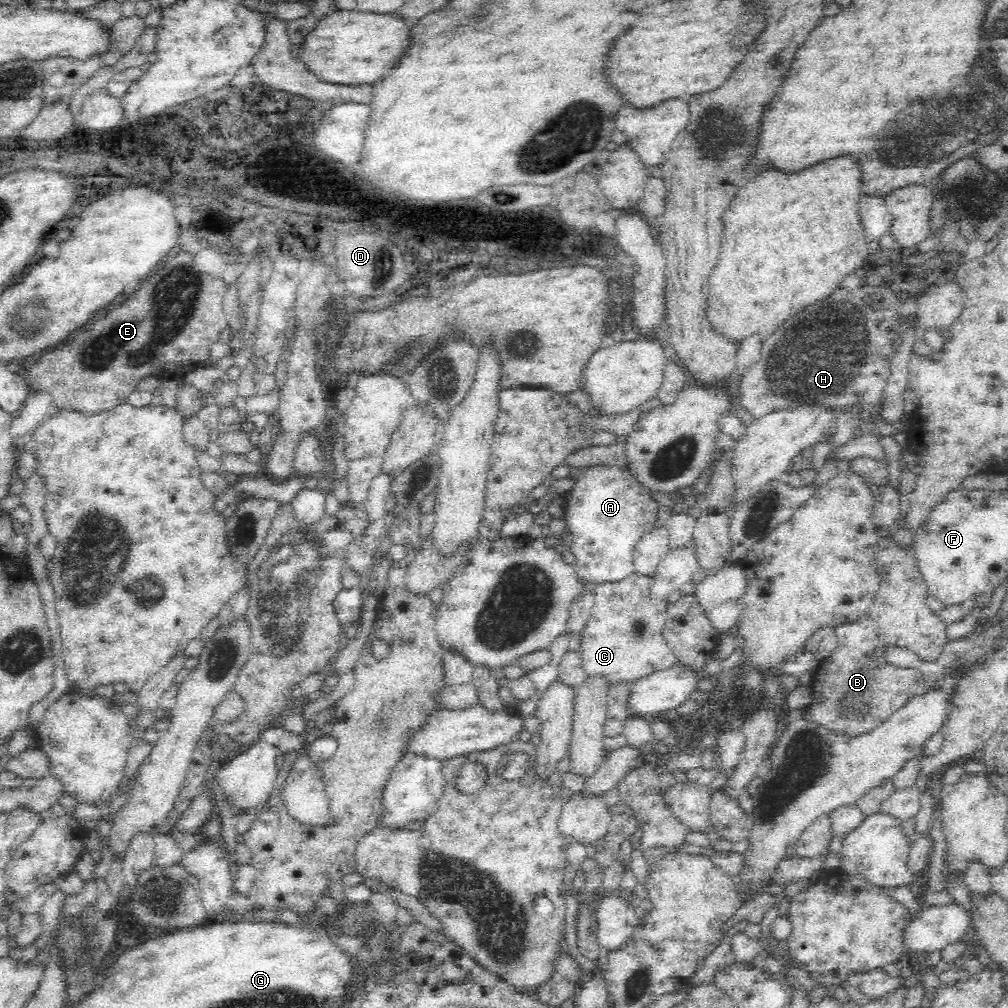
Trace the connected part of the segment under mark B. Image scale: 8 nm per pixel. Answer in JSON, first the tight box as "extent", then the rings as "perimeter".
{"extent":[810,537,948,737],"perimeter":[[[890,537],[881,538],[879,544],[877,570],[881,582],[874,602],[852,624],[835,628],[838,648],[826,664],[817,668],[810,683],[810,720],[848,737],[868,732],[924,689],[925,678],[918,669],[894,666],[887,661],[889,648],[910,652],[928,664],[942,656],[948,644],[946,624],[926,605],[926,589],[910,550],[900,551]]]}

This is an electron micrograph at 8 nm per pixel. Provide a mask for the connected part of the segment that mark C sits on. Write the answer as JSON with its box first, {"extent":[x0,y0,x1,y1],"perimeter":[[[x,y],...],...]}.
{"extent":[578,573,679,690],"perimeter":[[[635,573],[622,582],[602,584],[594,589],[594,606],[580,633],[578,651],[582,659],[582,675],[586,679],[602,678],[608,687],[626,682],[631,690],[637,680],[679,665],[679,660],[663,636],[668,604],[665,601],[654,603],[648,599],[650,584],[650,577]]]}

